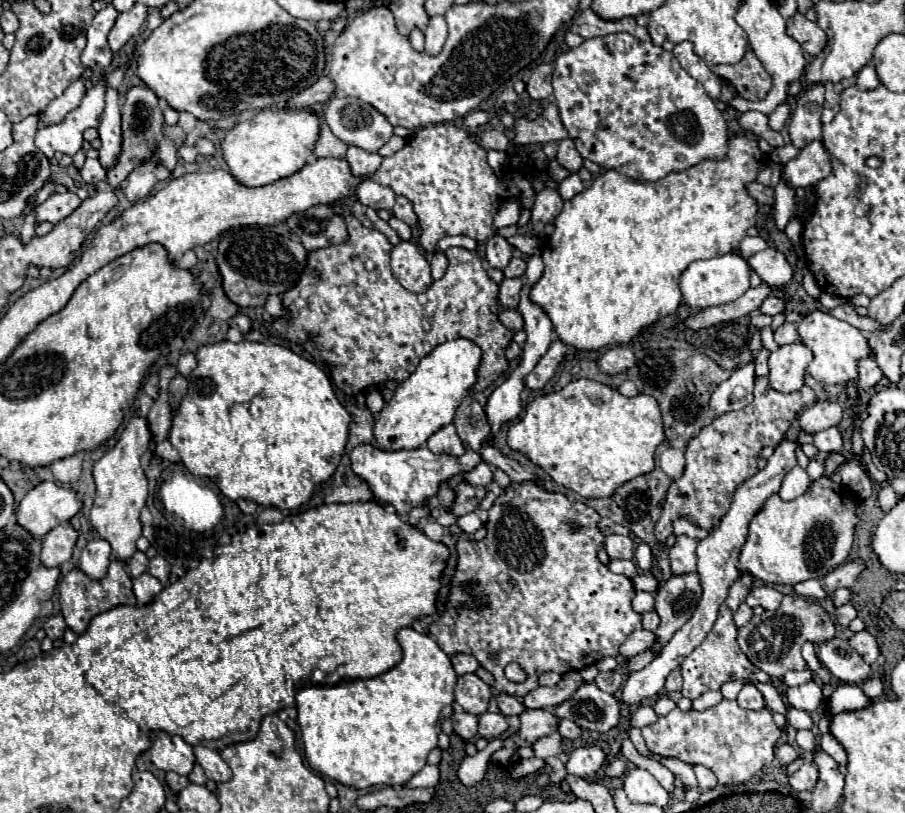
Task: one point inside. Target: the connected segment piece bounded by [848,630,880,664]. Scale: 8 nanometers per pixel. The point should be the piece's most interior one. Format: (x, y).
(863, 642)

